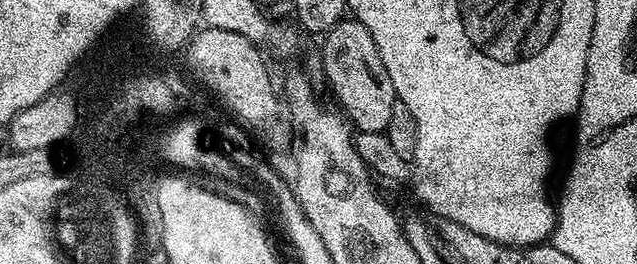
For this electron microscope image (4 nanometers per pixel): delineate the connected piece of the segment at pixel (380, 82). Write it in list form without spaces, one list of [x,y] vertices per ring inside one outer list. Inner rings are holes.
[[[349,16],[335,23],[323,35],[321,46],[321,70],[337,97],[336,105],[343,111],[354,131],[384,134],[387,124],[391,124],[391,112],[397,103],[395,84],[383,68],[381,50],[371,40],[371,32],[363,23]]]

